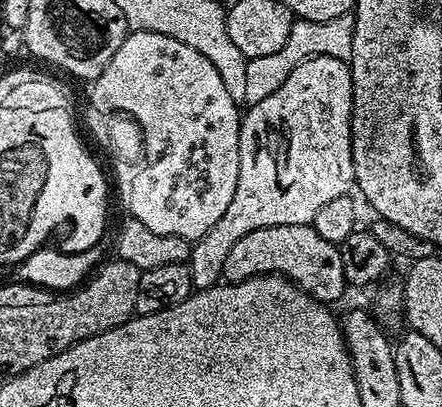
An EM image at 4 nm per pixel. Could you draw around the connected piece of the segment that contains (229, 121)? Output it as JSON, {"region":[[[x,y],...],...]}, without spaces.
{"region":[[[131,31],[90,87],[89,98],[99,103],[99,107],[123,107],[123,111],[131,111],[131,115],[143,123],[143,131],[147,131],[147,167],[129,179],[130,218],[141,221],[141,225],[153,229],[153,233],[192,241],[205,237],[205,233],[221,221],[225,209],[229,209],[229,201],[233,201],[233,193],[237,193],[239,164],[241,107],[229,97],[229,89],[225,89],[225,81],[221,81],[221,73],[217,73],[213,61],[201,57],[197,49],[189,49],[185,41],[177,41],[165,33]]]}

